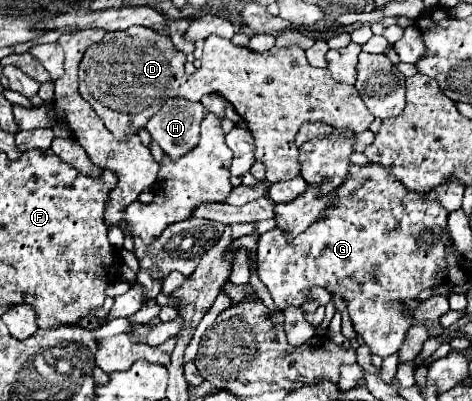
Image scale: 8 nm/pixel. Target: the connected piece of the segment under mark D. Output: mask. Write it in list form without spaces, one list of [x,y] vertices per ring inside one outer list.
[[[147,27],[107,33],[81,59],[79,93],[115,137],[137,133],[169,97],[179,95],[189,101],[201,101],[203,95],[217,93],[249,123],[255,139],[255,161],[265,165],[265,179],[271,183],[289,181],[299,175],[295,135],[303,123],[321,121],[335,129],[361,133],[373,121],[357,89],[333,81],[325,69],[311,67],[305,51],[299,47],[255,53],[233,45],[229,39],[211,35],[205,39],[199,71],[185,75],[185,63],[186,56],[175,49],[169,35]]]

